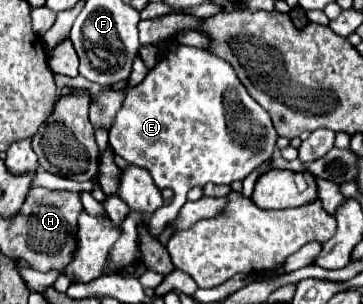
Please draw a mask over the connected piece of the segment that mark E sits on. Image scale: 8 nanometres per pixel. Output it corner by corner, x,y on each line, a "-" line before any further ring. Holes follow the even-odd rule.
176,45
176,51
166,51
162,59
156,63
156,67
148,71
144,81
128,89
124,107
116,115
110,129
110,145
120,157
124,157
130,165
146,167
160,189
170,187
174,191
172,205
164,205
158,211
154,211
152,217
148,217
152,235
158,235
166,227
166,223
170,223
178,215
180,207
184,205
186,193
192,187
204,187
206,183
230,185
232,181
242,181
260,163
270,159
270,155
274,153
276,139
278,135
272,127
270,115
250,97
250,93
238,79
234,67
230,67
230,63
218,59
206,49
188,45
-
236,117
248,117
250,123
254,127
262,127
262,131
232,129

